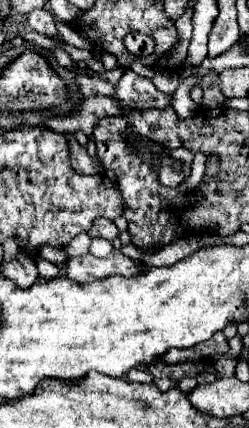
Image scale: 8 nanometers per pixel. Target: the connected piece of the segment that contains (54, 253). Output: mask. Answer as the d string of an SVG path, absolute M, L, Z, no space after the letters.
M44 246L44 248L40 250L40 256L44 256L46 260L50 260L52 264L58 264L58 266L64 266L64 262L66 262L66 258L68 258L62 248L52 248L52 246Z

